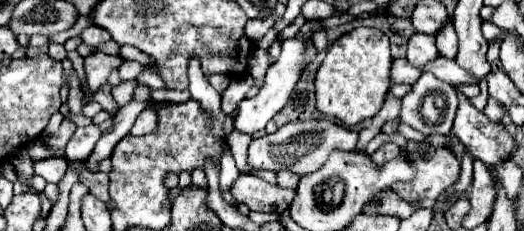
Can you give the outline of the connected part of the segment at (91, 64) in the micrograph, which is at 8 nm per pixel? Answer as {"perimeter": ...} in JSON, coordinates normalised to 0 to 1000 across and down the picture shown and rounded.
{"perimeter":[[[195,225],[172,238],[160,255],[160,294],[168,338],[174,338],[174,364],[158,398],[160,455],[162,437],[183,403],[191,377],[204,355],[212,307],[225,299],[237,255],[231,242],[204,238]]]}

